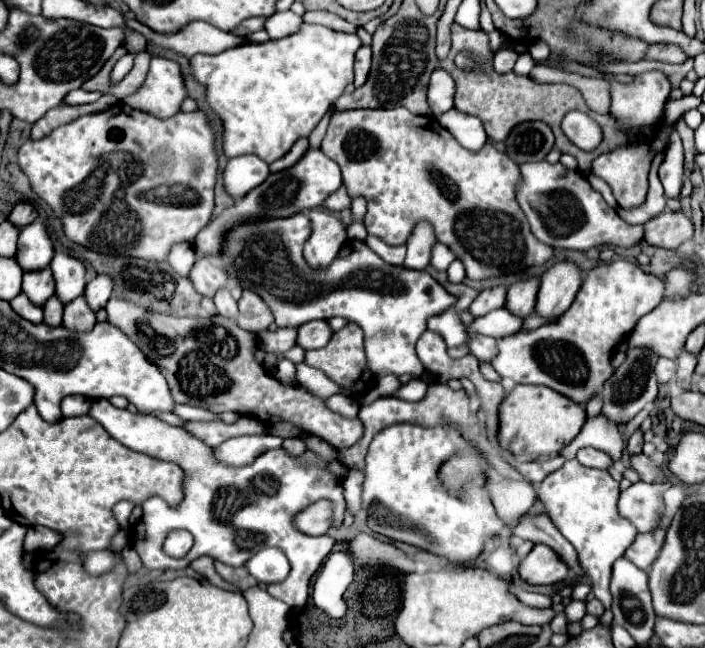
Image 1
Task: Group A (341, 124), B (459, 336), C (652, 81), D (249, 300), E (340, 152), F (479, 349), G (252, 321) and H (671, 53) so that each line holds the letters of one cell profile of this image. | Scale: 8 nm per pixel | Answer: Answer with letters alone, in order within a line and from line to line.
A E
B
C
D G
F
H

